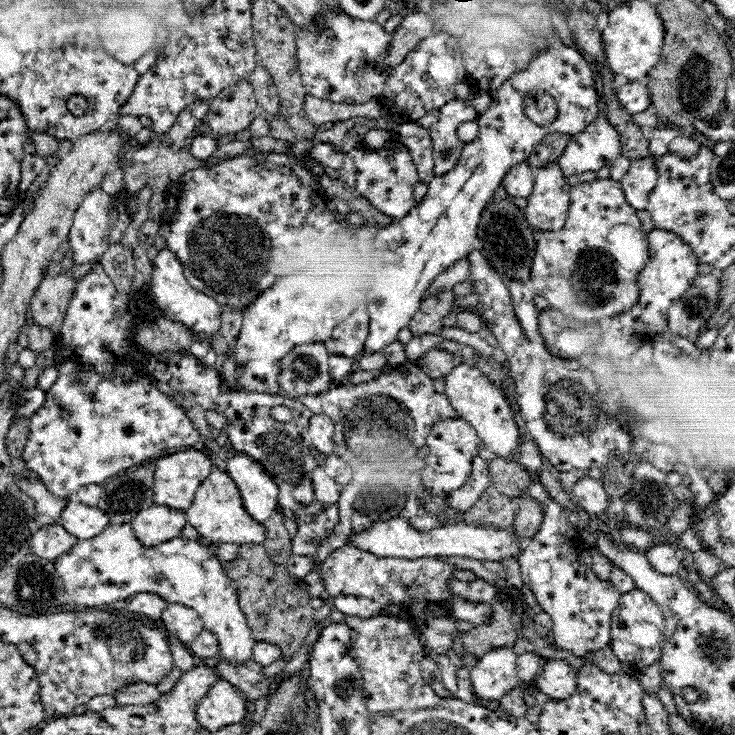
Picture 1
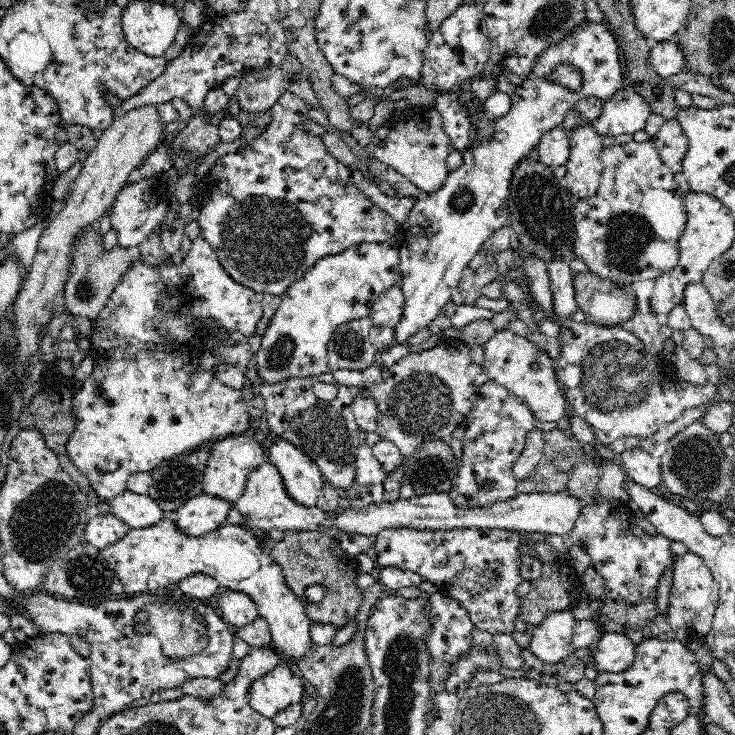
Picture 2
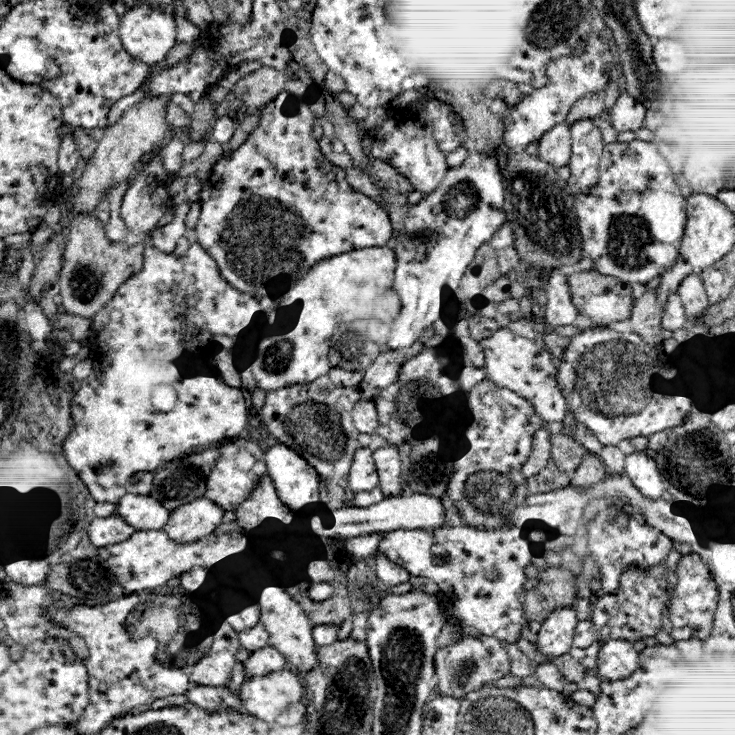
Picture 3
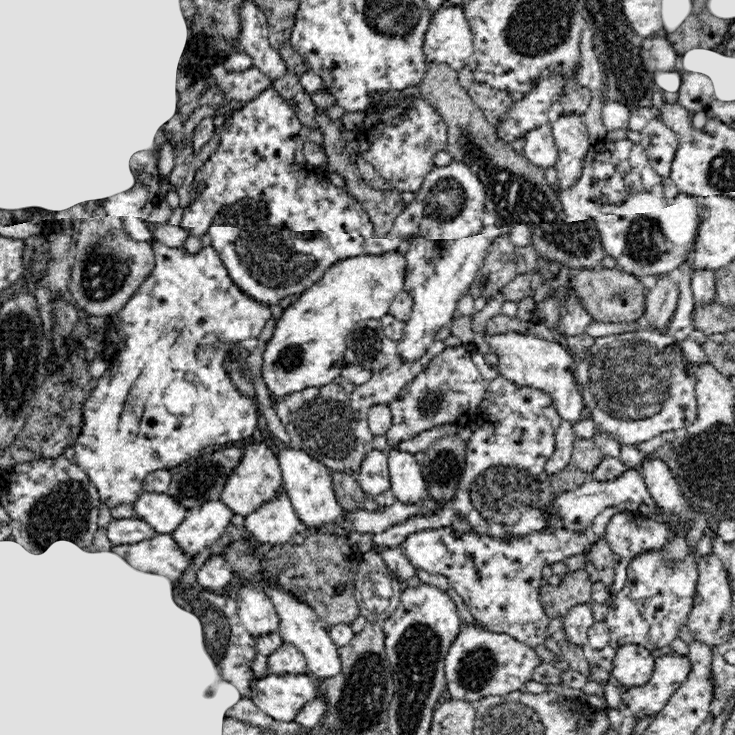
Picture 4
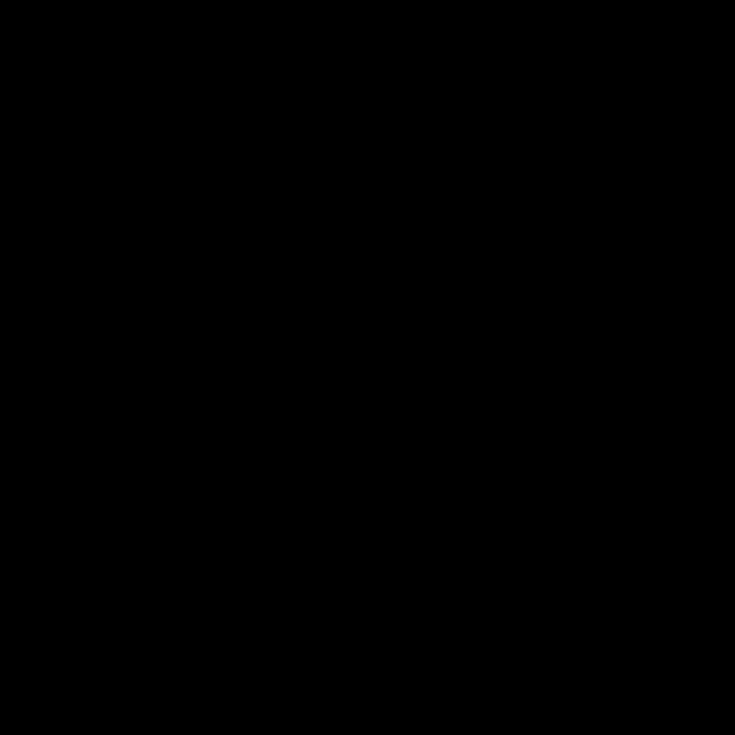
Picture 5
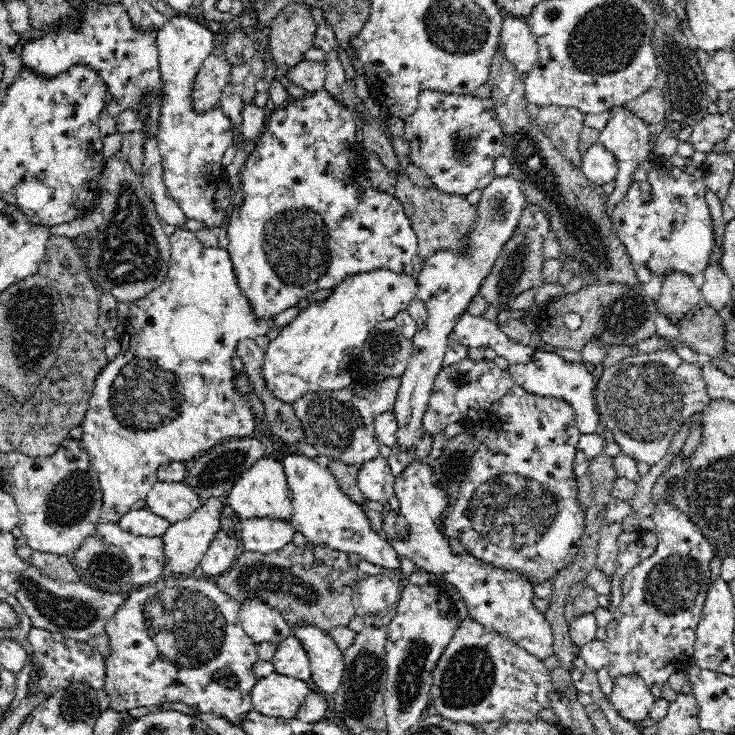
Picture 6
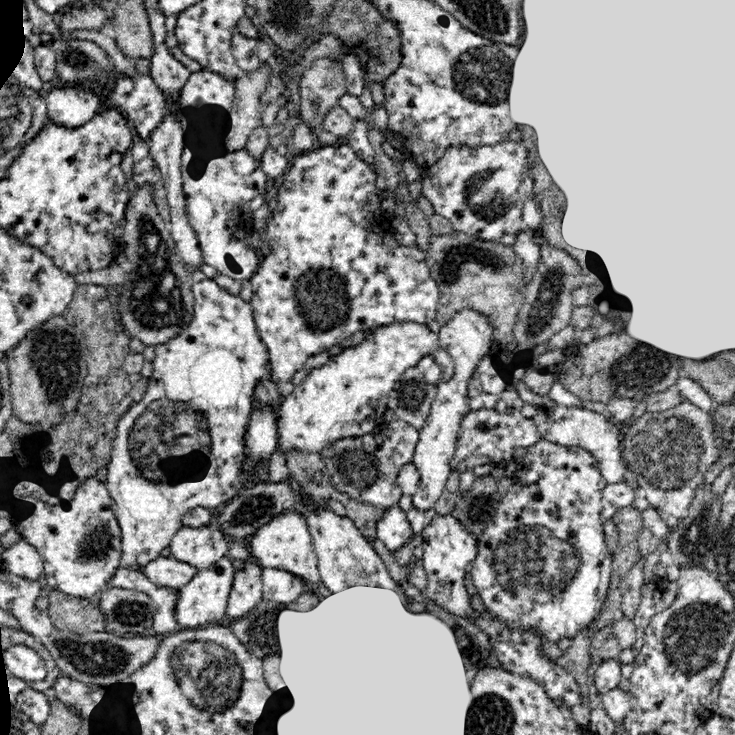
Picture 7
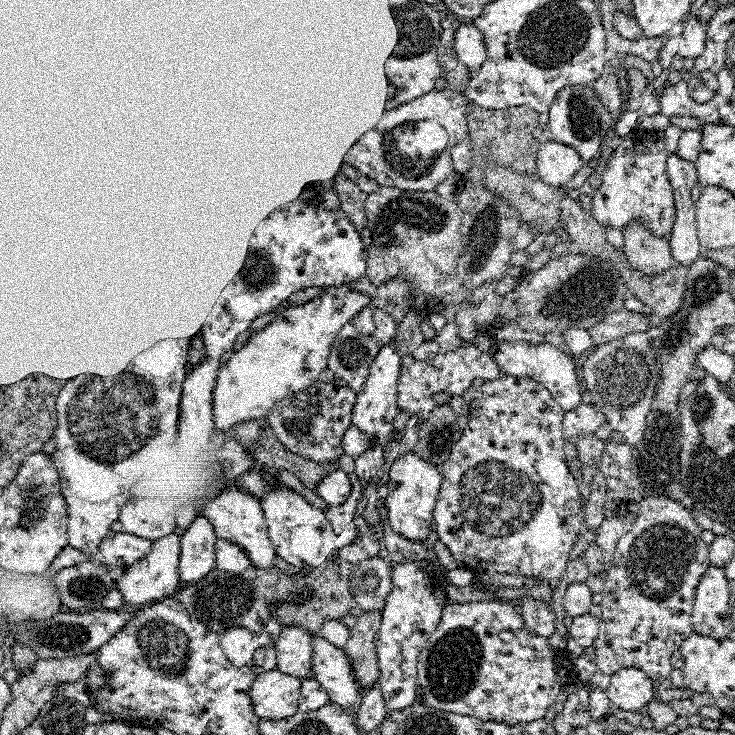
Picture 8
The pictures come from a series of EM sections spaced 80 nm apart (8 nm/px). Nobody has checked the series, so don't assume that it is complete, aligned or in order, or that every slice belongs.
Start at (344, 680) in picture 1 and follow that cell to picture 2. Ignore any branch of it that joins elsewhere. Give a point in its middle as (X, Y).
(396, 638)

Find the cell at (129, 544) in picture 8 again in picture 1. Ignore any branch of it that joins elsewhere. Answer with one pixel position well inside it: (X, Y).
(51, 543)

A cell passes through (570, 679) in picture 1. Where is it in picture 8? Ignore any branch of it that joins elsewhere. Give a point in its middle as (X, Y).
(631, 690)

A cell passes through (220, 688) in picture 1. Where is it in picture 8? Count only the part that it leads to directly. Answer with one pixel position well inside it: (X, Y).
(275, 696)

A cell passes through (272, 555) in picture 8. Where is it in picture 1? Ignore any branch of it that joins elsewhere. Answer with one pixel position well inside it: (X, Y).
(178, 477)

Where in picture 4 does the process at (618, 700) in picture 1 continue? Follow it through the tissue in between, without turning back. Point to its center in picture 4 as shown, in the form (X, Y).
(670, 671)

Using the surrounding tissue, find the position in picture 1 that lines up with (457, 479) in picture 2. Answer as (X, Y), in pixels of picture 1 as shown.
(409, 506)

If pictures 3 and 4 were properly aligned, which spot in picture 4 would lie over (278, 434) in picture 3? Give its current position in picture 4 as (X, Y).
(293, 433)

